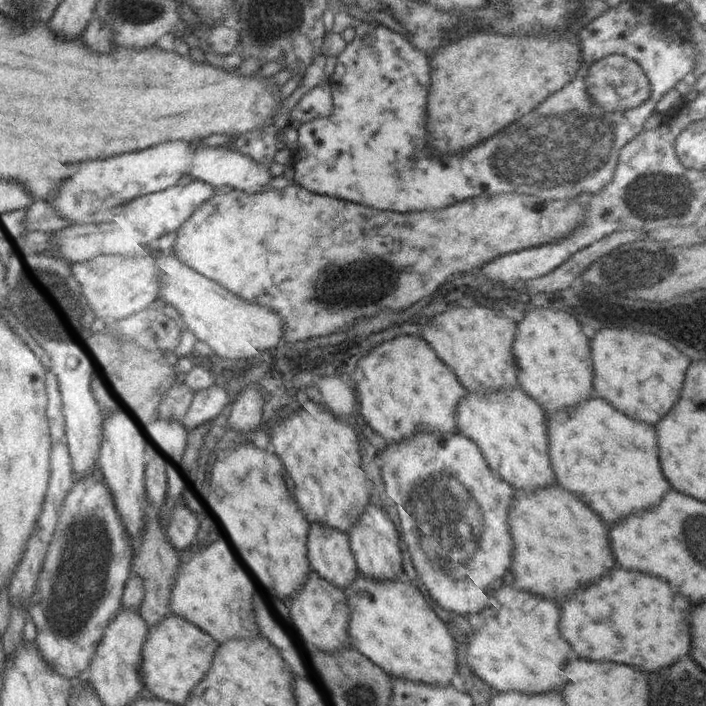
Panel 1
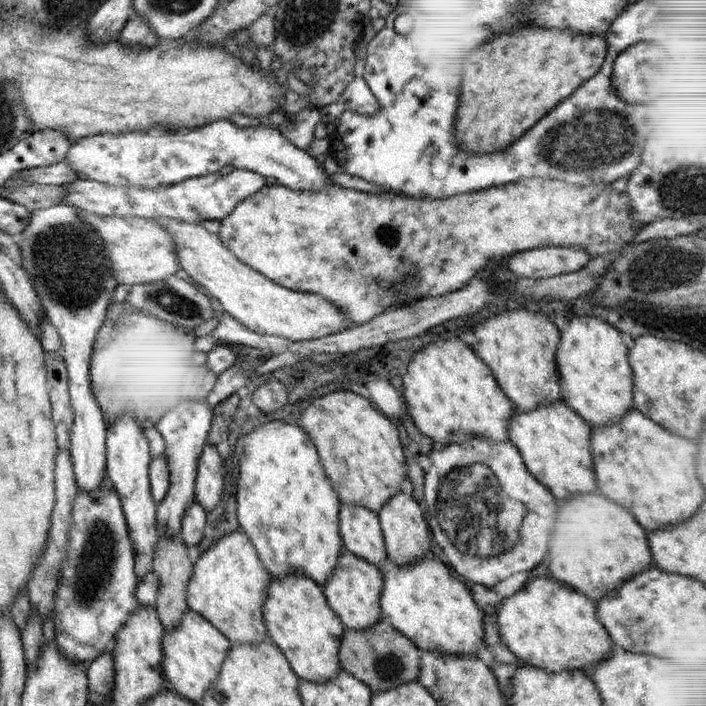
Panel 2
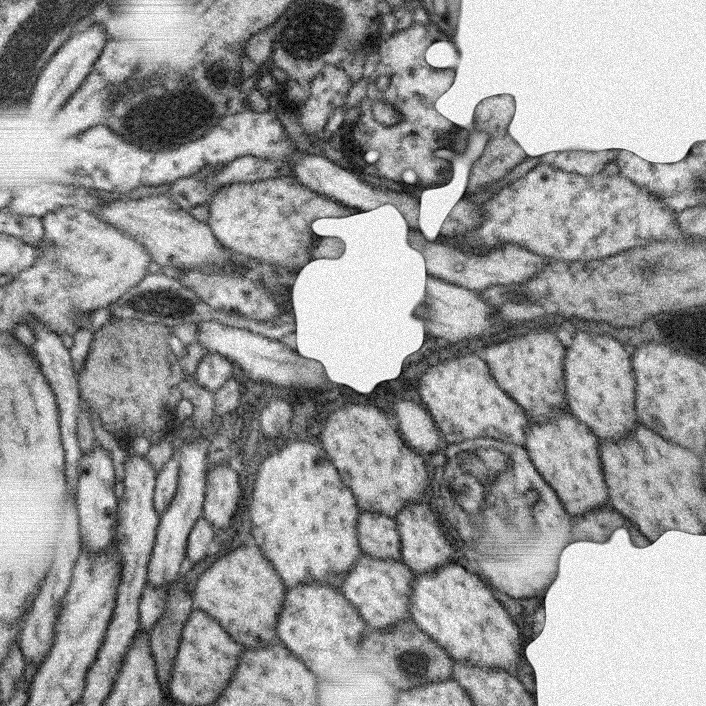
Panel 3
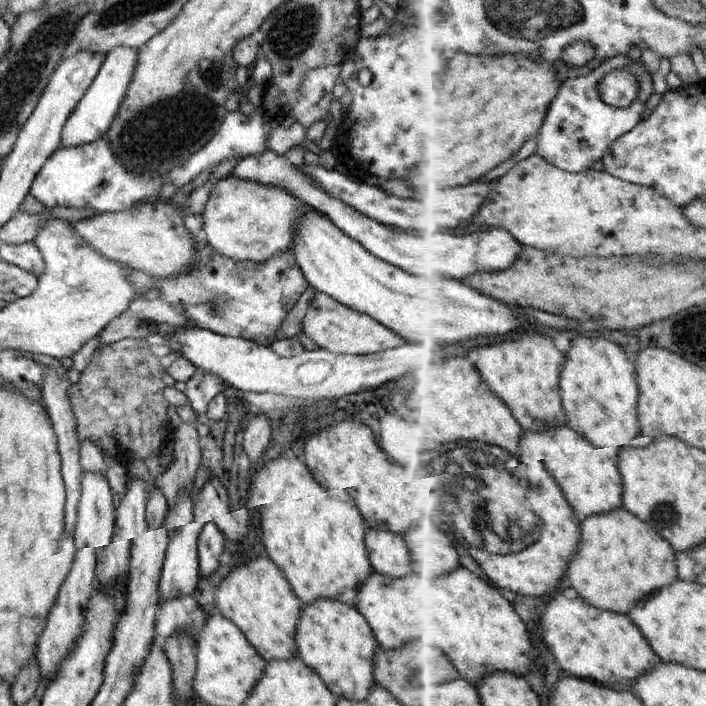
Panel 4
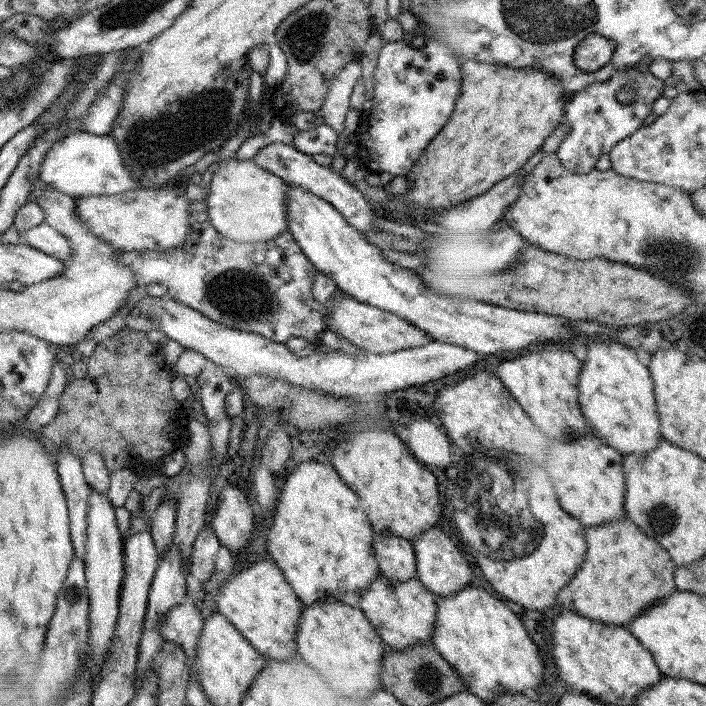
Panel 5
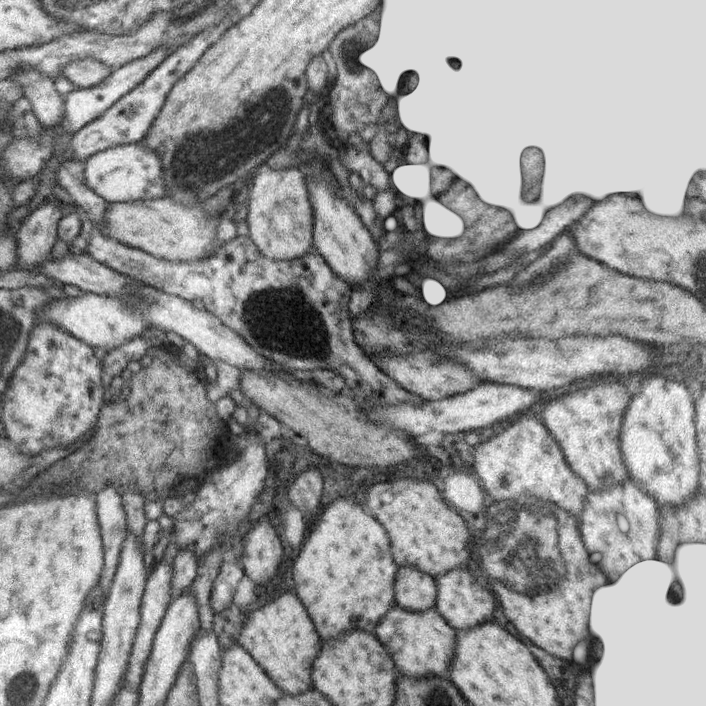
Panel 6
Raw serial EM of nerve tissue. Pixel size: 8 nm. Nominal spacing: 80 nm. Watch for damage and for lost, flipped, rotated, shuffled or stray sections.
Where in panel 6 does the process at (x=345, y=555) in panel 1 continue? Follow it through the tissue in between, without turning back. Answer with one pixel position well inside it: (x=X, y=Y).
(x=415, y=590)

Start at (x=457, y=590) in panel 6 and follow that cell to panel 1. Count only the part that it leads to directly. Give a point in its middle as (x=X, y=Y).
(x=375, y=544)

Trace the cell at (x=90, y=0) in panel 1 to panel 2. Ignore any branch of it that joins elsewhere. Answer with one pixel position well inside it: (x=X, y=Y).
(x=107, y=23)

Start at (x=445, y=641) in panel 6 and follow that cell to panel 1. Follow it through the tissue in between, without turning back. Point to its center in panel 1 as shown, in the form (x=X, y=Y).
(x=320, y=614)

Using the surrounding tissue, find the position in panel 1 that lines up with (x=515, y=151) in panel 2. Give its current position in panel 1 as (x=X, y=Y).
(x=477, y=163)

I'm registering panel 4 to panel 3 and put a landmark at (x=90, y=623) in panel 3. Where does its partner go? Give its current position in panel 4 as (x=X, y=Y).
(x=105, y=616)

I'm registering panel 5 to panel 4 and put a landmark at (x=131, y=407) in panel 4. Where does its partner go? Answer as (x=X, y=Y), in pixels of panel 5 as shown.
(x=135, y=402)

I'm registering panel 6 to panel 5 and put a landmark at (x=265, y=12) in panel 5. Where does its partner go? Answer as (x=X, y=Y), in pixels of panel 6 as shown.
(x=320, y=19)

